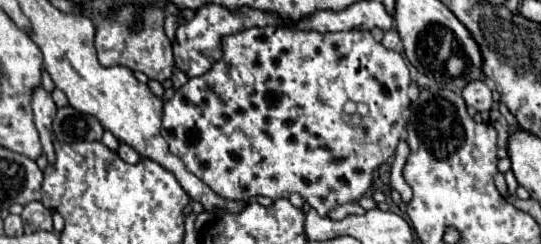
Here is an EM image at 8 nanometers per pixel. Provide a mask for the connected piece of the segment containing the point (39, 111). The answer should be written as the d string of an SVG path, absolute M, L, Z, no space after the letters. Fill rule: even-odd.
M37 86L31 94L31 108L33 108L35 128L37 128L41 144L43 144L43 152L47 154L49 162L53 162L55 152L53 152L53 144L51 144L51 122L53 122L53 114L57 112L57 106L51 100L51 94L47 90L43 90L41 86Z

